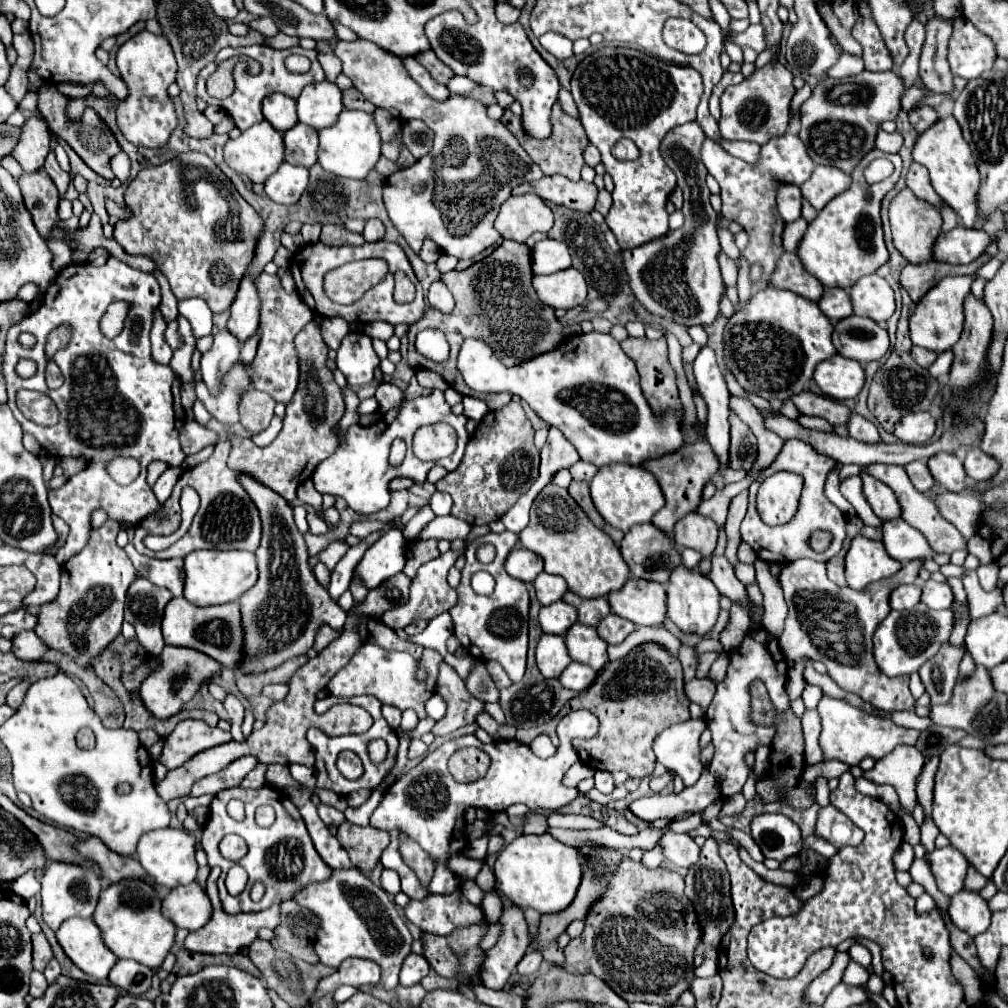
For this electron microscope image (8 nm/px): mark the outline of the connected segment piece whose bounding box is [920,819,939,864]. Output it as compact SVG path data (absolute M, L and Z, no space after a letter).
M925 819L925 823L921 825L920 842L926 849L924 856L925 861L929 864L929 854L935 849L935 839L939 835L939 829L935 827L935 823L931 819Z

